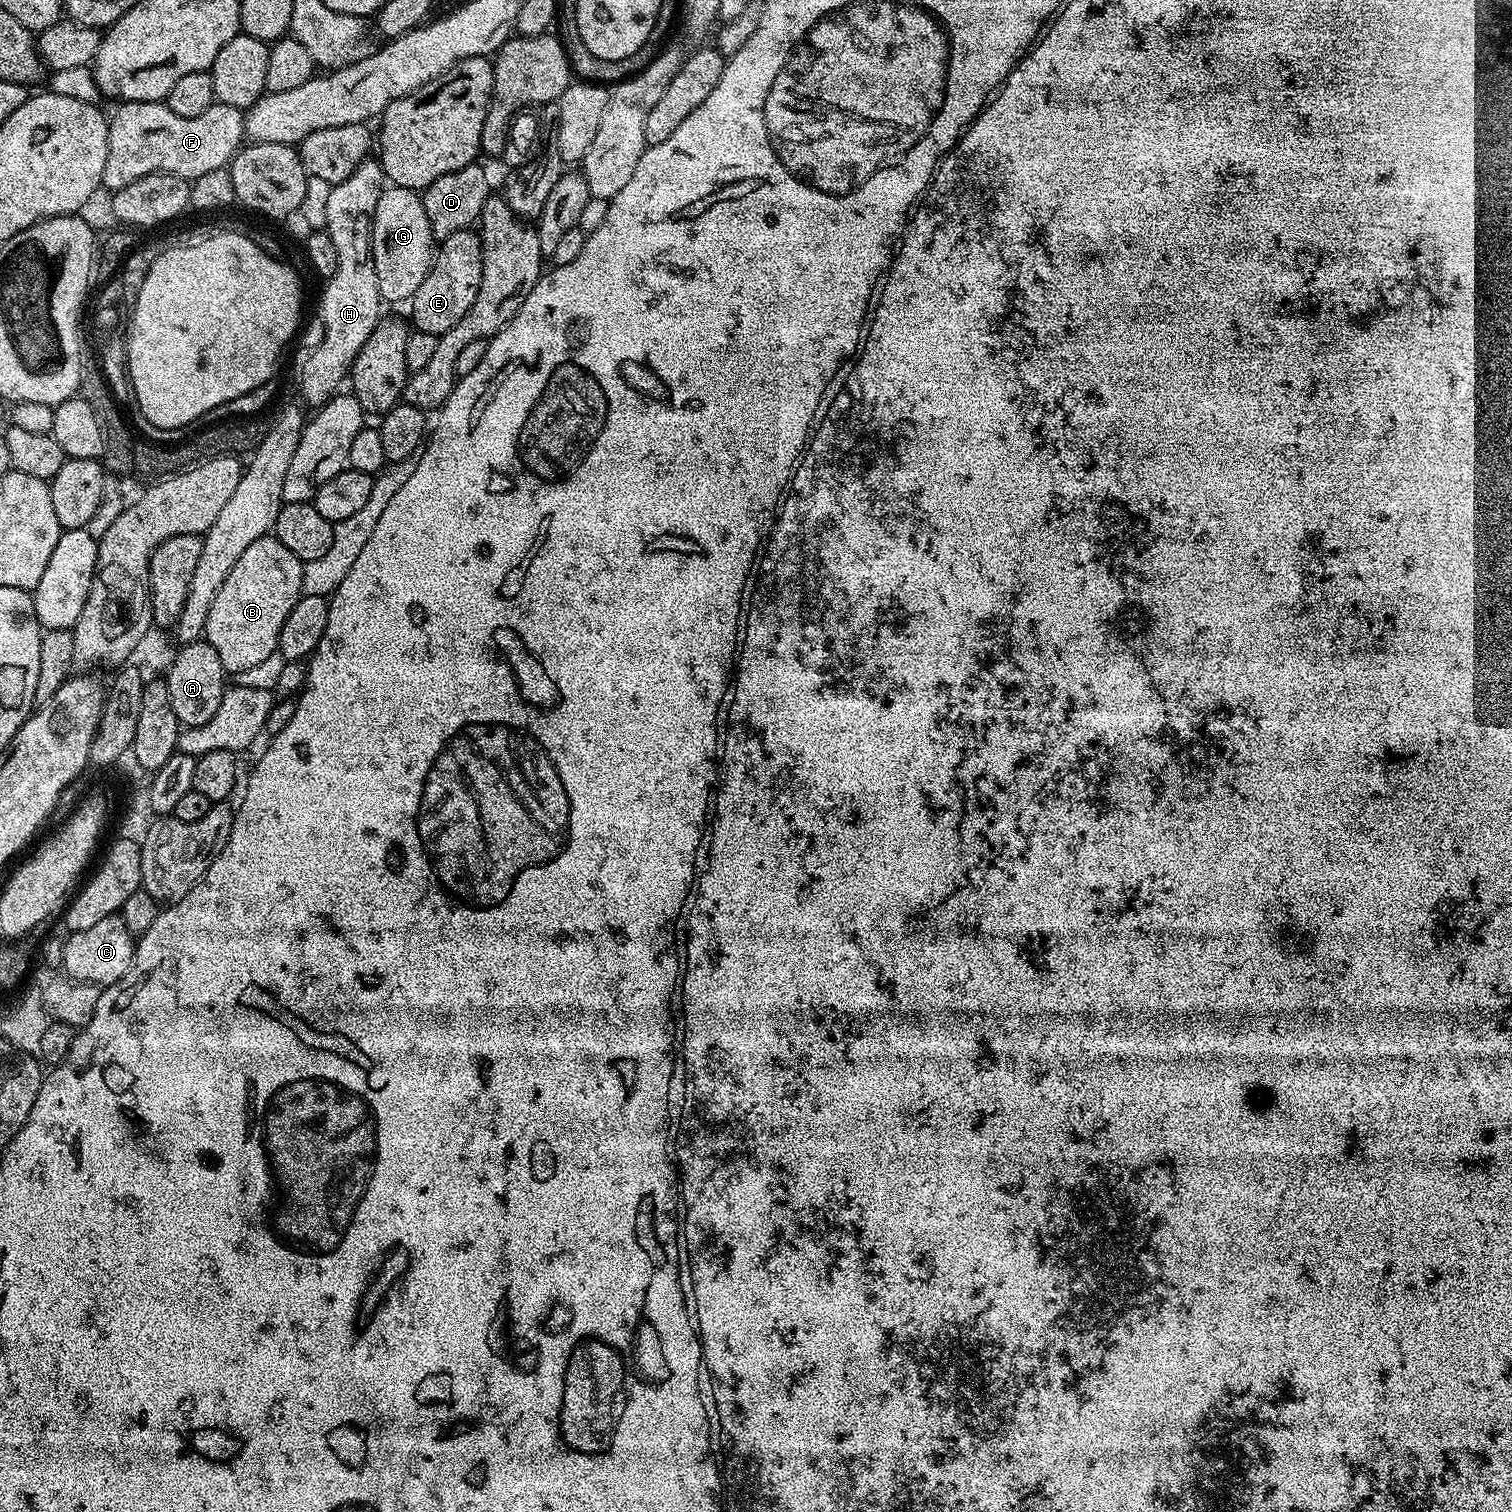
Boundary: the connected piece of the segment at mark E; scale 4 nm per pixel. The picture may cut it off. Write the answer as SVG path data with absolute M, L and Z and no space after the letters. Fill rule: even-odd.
M476 222L460 226L454 234L437 243L432 268L418 290L414 290L408 308L415 331L439 338L454 326L454 322L458 322L458 318L462 318L462 314L466 314L466 310L470 310L470 302L474 302L474 294L478 294L480 285L483 245L484 228Z

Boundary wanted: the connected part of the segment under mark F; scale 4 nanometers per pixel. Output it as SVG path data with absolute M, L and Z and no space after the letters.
M164 102L121 103L108 121L106 170L102 170L101 185L115 194L155 172L181 176L193 181L210 170L225 167L245 143L245 113L234 106L214 103L198 118L181 118Z

